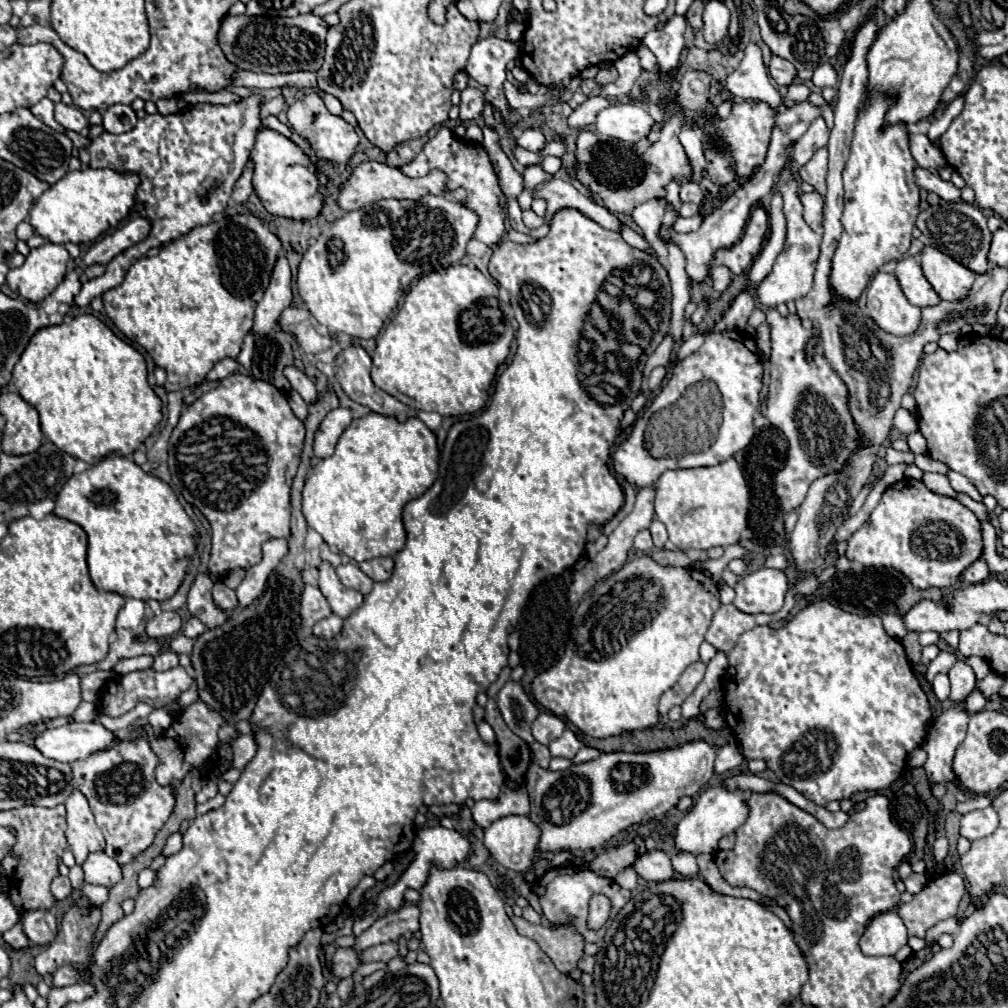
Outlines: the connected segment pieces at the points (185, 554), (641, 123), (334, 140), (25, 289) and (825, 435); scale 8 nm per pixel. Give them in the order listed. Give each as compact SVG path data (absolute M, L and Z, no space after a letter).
M118 454L100 460L82 474L74 474L58 494L54 514L86 530L88 570L94 586L142 602L162 602L176 594L200 538L174 490L144 472L134 460Z
M618 102L604 108L594 122L594 128L602 136L624 140L624 142L638 142L640 138L650 134L652 126L654 120L648 114L648 108L630 102L628 104Z
M318 92L306 94L304 98L296 100L288 108L288 122L290 122L294 132L304 136L312 144L312 148L316 150L316 154L320 158L326 158L326 160L332 160L332 162L346 162L354 154L354 150L358 146L356 130L346 120L342 120L340 116L330 114Z
M46 242L40 248L30 250L26 262L20 268L12 268L6 274L6 284L18 290L30 302L42 302L64 280L70 254L62 244Z
M776 308L766 310L766 324L770 326L772 338L766 418L780 428L788 440L784 466L774 476L774 492L780 500L780 508L788 514L800 508L812 480L840 472L840 468L848 464L848 456L864 446L864 436L860 436L848 412L848 388L844 380L832 372L822 348L816 348L812 360L808 360L808 352L804 352L804 340L808 340L812 332L820 336L820 330L816 326L806 330L796 314L782 316Z

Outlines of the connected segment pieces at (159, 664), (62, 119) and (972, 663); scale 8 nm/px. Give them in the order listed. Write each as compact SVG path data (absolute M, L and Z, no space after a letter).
M166 650L166 652L162 652L158 658L156 658L156 662L154 662L154 670L170 670L170 668L176 668L178 666L178 654L174 654L174 652L170 652L170 650Z
M58 102L56 104L54 118L66 130L74 130L74 132L82 132L82 128L90 125L88 119L82 116L82 112L76 106L66 106L64 102Z
M972 656L965 661L974 670L977 680L985 678L990 672L990 667L983 658Z

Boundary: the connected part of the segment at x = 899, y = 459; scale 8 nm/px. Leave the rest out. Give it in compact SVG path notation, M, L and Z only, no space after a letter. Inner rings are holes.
M894 448L886 450L886 462L888 464L912 464L914 462L914 452L896 452Z

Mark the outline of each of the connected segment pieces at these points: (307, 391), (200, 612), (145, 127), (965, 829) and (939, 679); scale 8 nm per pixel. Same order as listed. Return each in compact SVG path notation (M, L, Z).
M288 366L288 368L284 368L284 376L288 378L290 386L292 386L308 404L312 404L312 402L318 400L316 386L312 384L312 380L310 380L302 370L298 370L296 366Z
M206 574L196 576L196 582L188 592L188 610L208 628L218 628L232 616L232 612L220 612L220 608L216 608L216 602L212 600L212 580Z
M248 96L228 106L198 104L180 114L148 114L126 134L108 134L94 138L90 144L90 166L112 168L116 172L134 172L140 176L136 200L144 204L152 232L148 240L134 244L112 262L104 276L88 280L76 294L74 304L86 308L92 298L122 284L128 268L150 248L168 244L188 234L192 228L208 224L214 214L224 212L232 188L250 160L250 152L260 128L260 96Z
M992 806L984 810L972 810L964 814L960 822L960 834L970 842L990 836L996 828L998 828L998 814Z
M936 674L934 682L932 682L932 688L934 688L934 694L940 698L940 702L946 700L948 694L950 694L950 682L948 682L948 676L946 676L946 674Z

